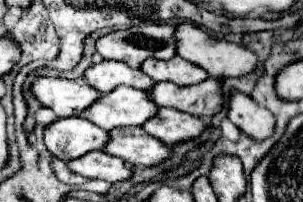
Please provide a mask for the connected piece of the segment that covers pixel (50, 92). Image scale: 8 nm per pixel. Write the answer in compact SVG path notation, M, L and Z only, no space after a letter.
M37 78L33 88L39 102L51 108L59 116L79 116L87 110L99 94L85 80L65 80L65 78Z

